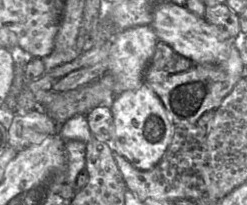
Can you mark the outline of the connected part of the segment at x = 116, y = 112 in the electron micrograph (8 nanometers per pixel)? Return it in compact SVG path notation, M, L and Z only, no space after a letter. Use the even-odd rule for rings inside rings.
M144 83L135 90L116 96L110 110L113 116L112 150L138 170L152 169L163 158L172 140L174 127L159 97Z

